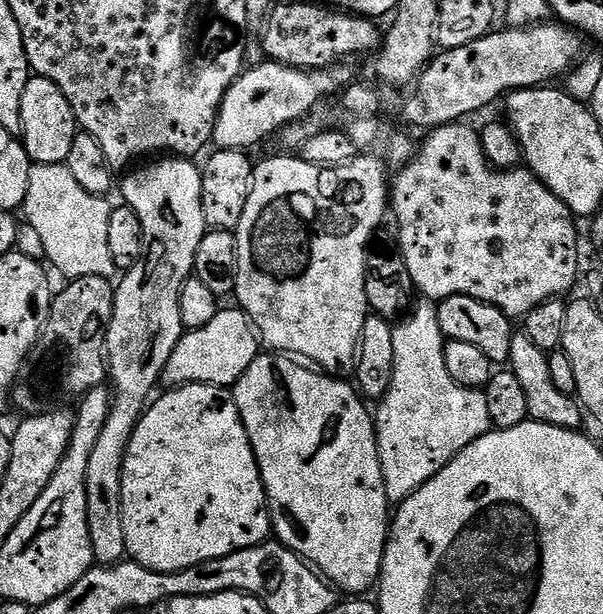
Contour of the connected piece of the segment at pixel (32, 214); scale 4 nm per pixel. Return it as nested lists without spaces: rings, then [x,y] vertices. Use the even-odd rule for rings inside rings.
[[[34,164],[30,170],[29,189],[21,210],[26,216],[26,223],[31,224],[40,235],[48,263],[52,263],[61,273],[67,275],[68,279],[93,276],[112,279],[117,269],[109,254],[109,218],[113,206],[108,202],[106,197],[89,194],[82,189],[66,164]]]

